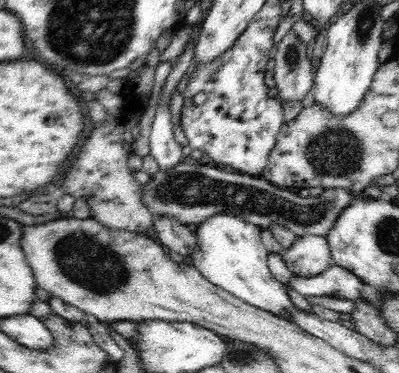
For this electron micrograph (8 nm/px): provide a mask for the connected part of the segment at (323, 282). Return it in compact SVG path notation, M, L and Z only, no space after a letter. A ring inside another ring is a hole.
M332 264L316 276L293 276L288 286L302 296L330 296L355 301L361 296L360 292L364 290L365 284L349 270Z

